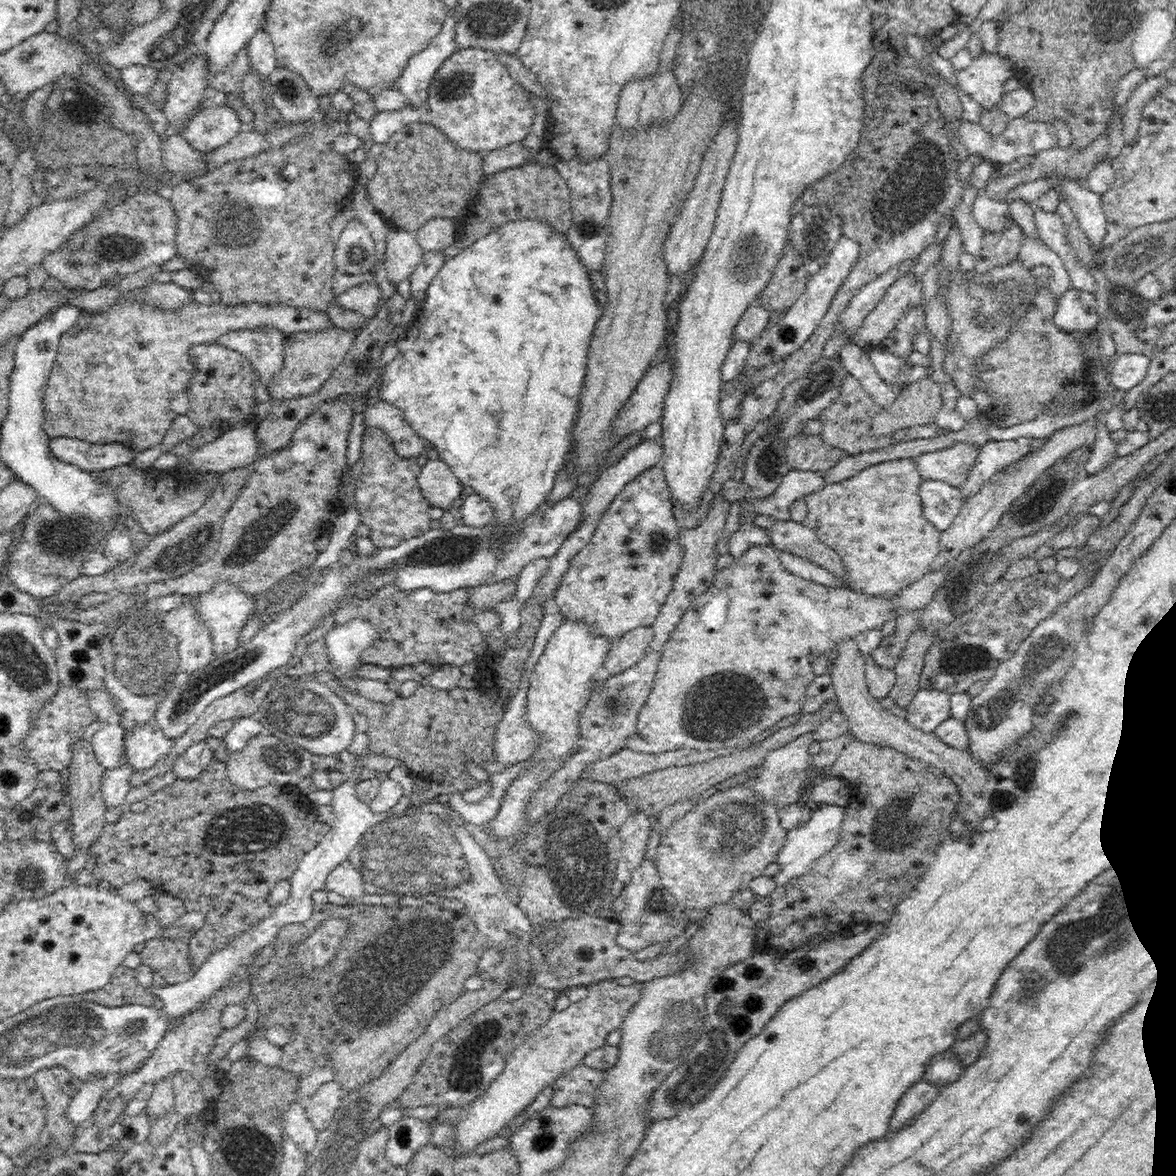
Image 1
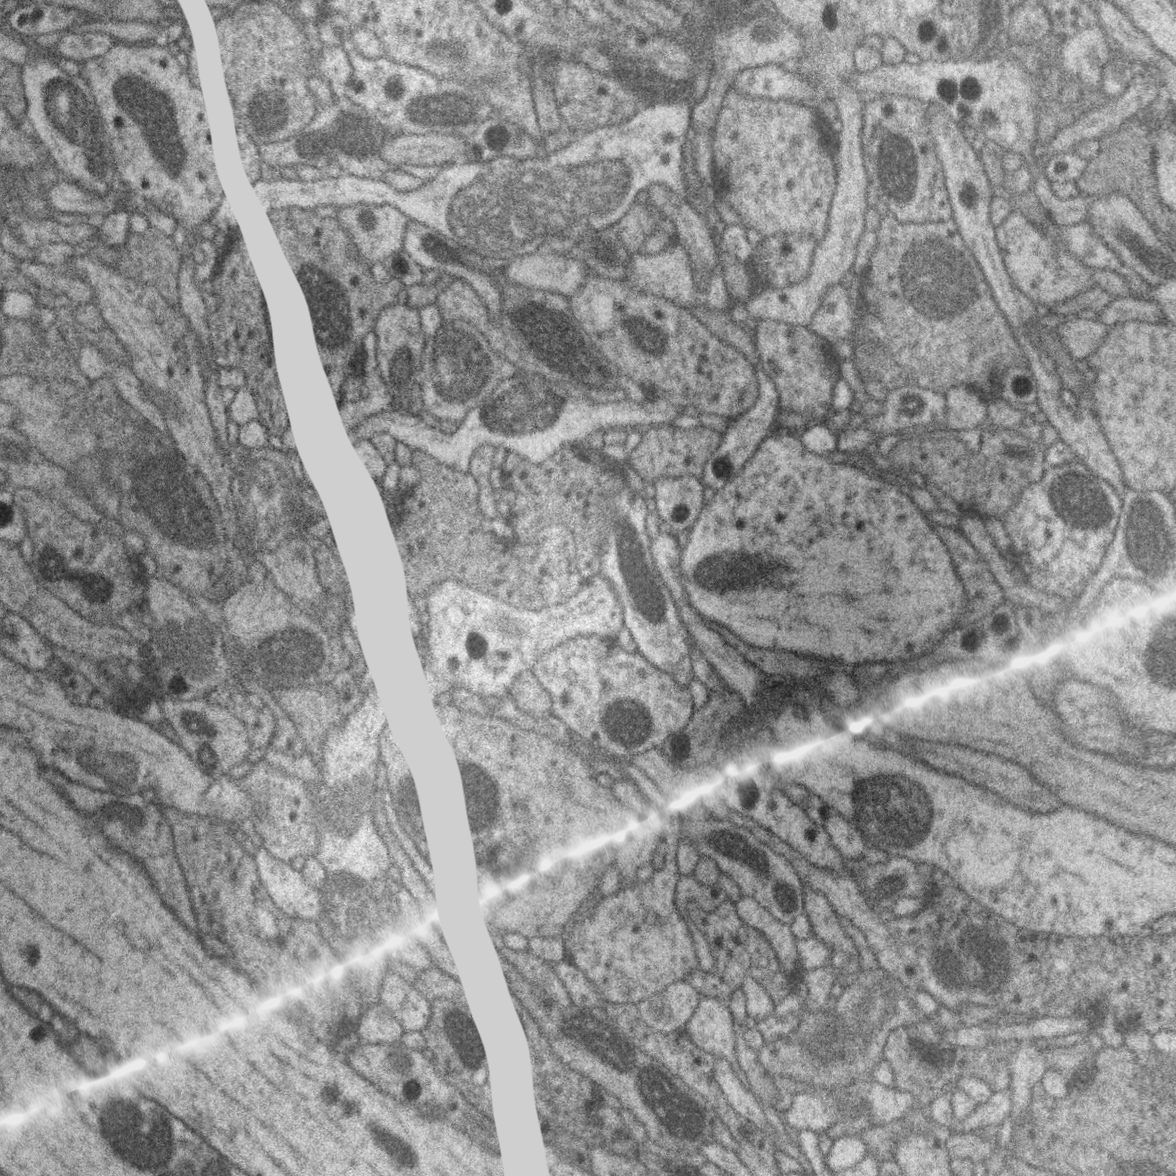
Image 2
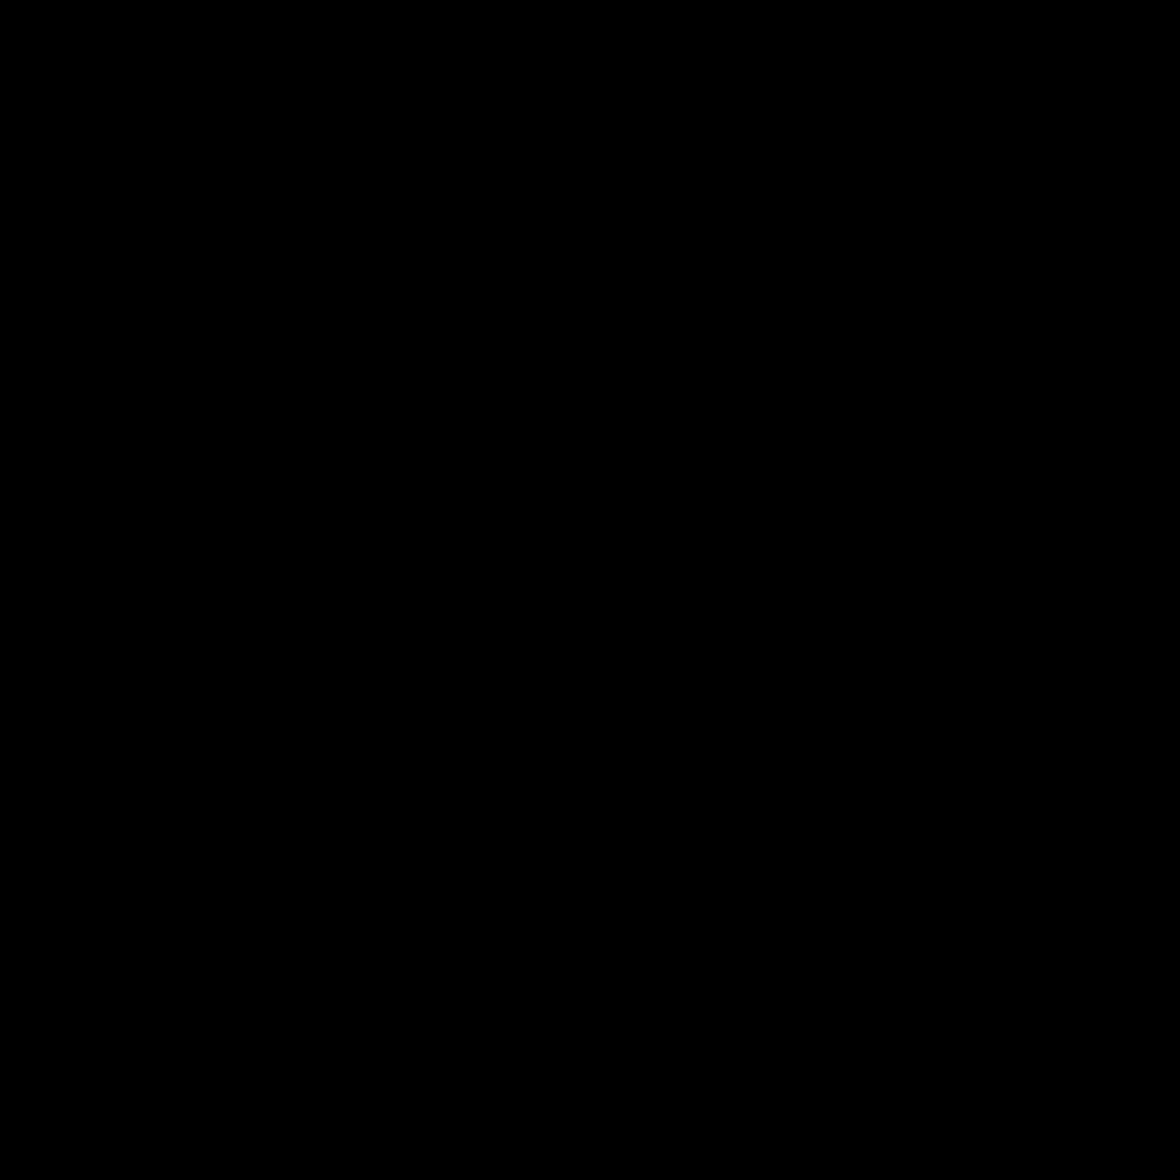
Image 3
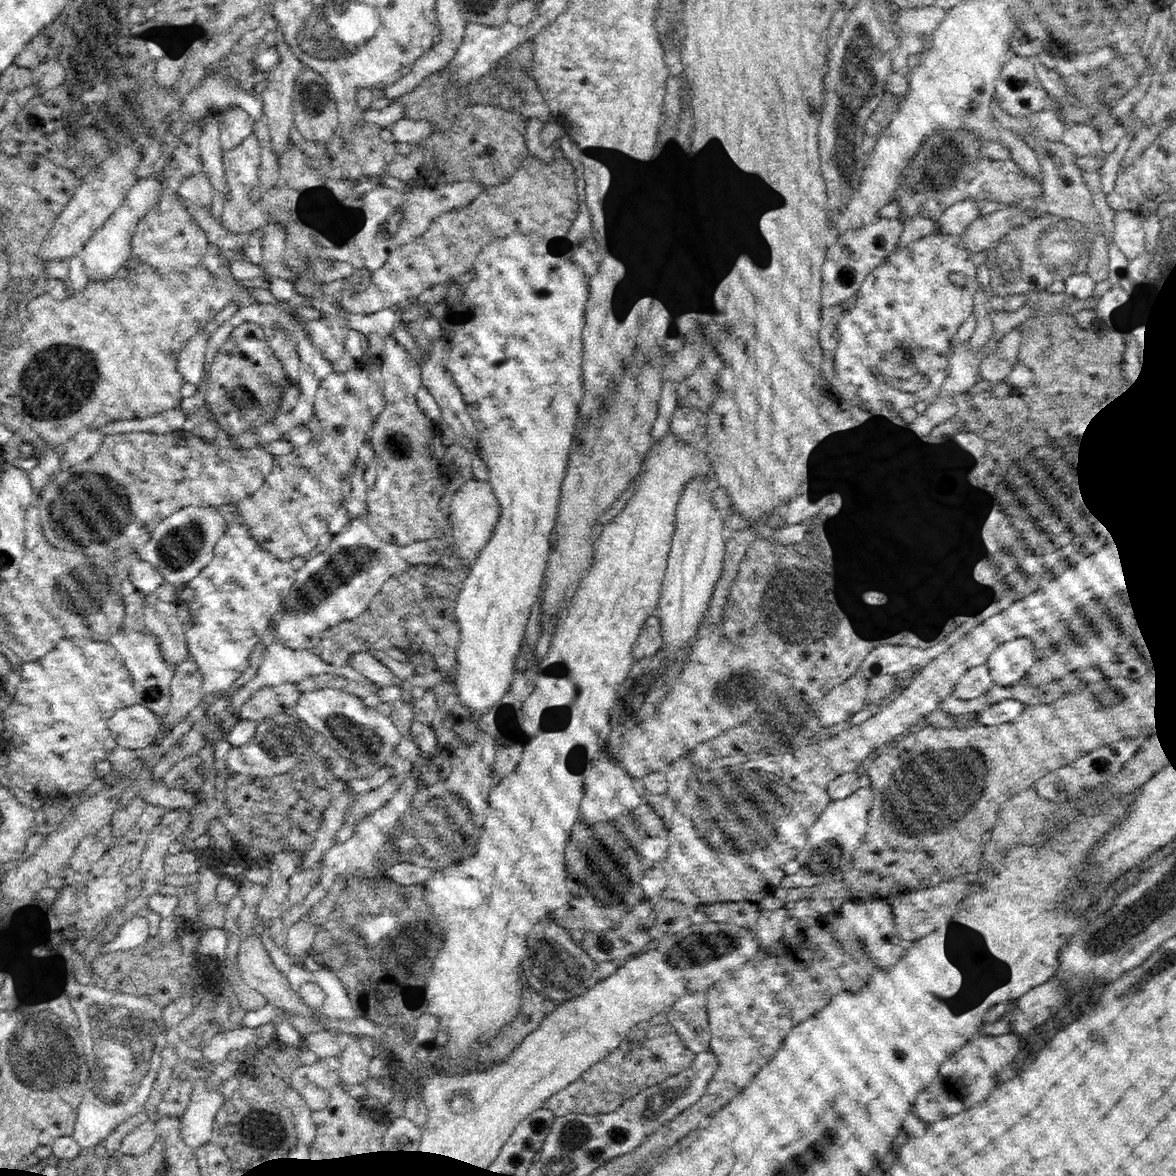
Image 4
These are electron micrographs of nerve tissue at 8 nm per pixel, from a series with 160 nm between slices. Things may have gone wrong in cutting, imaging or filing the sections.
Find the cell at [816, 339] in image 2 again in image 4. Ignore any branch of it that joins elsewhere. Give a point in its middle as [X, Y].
[328, 335]

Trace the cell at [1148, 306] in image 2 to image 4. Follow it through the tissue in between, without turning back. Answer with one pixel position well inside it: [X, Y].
[276, 98]

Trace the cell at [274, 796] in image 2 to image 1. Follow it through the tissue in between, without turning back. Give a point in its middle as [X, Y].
[726, 841]

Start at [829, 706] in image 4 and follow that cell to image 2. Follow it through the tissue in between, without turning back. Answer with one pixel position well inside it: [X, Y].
[474, 641]

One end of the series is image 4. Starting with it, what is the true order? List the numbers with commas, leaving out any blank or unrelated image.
4, 1, 2

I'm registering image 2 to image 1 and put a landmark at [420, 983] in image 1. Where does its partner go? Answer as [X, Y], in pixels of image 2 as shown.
[146, 514]

